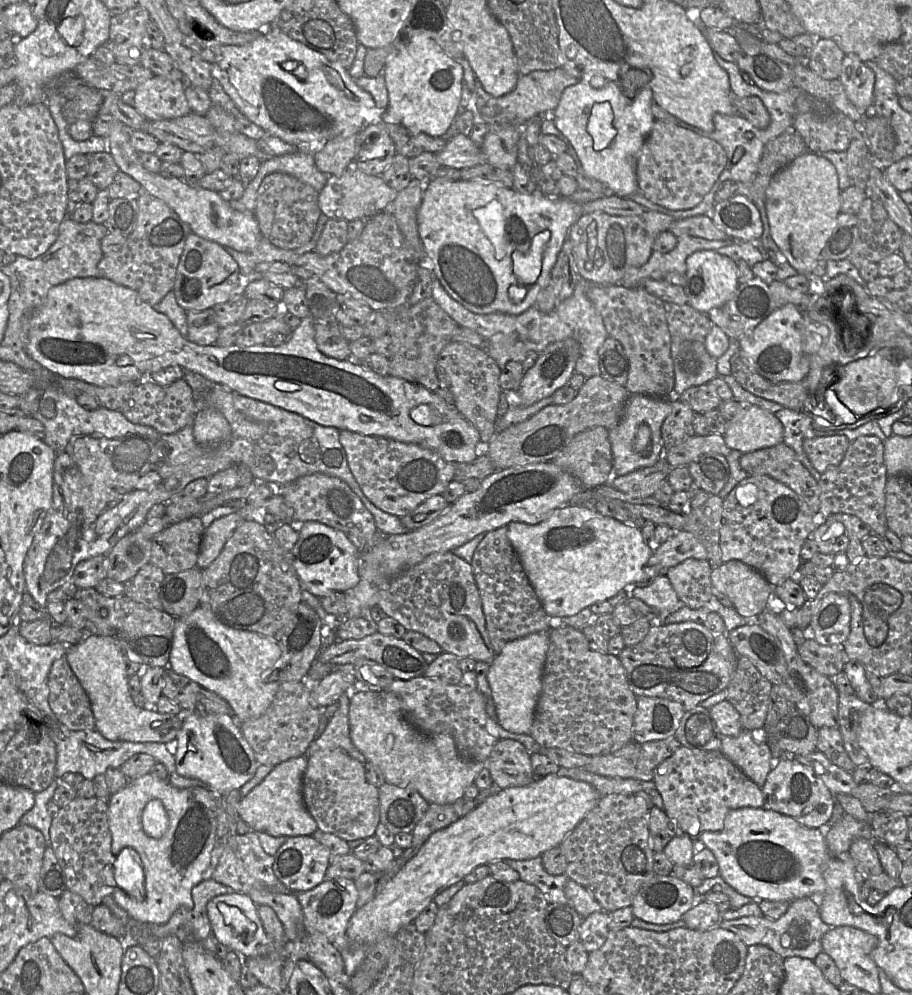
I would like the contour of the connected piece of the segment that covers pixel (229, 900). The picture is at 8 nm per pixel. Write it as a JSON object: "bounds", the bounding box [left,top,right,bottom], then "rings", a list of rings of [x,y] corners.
{"bounds":[207,892,273,958],"rings":[[[239,892],[211,899],[207,904],[207,915],[217,942],[245,958],[268,955],[273,950],[273,942],[265,932],[257,907],[249,896]]]}

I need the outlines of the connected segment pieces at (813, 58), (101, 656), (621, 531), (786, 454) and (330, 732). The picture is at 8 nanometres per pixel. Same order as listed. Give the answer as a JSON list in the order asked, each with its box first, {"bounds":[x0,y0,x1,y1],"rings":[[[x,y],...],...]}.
[{"bounds":[806,39,845,80],"rings":[[[831,39],[816,40],[808,51],[806,65],[818,76],[833,80],[839,77],[845,53]]]},{"bounds":[65,635,184,744],"rings":[[[86,635],[81,642],[68,646],[65,658],[89,697],[95,730],[103,737],[110,741],[162,744],[175,740],[182,726],[184,711],[177,715],[164,715],[156,710],[137,707],[128,687],[129,677],[123,652],[113,640],[104,636]]]},{"bounds":[508,505,653,617],"rings":[[[584,505],[557,508],[541,522],[529,525],[511,522],[508,538],[546,613],[551,617],[568,617],[592,604],[618,594],[627,584],[642,580],[643,569],[653,554],[644,542],[640,529],[604,516]]]},{"bounds":[740,442,820,516],"rings":[[[784,442],[742,454],[740,466],[750,476],[765,475],[785,484],[807,504],[812,516],[820,511],[817,481]]]},{"bounds":[303,692,365,765],"rings":[[[345,692],[338,699],[338,710],[330,719],[324,732],[307,748],[303,757],[309,757],[316,751],[340,748],[364,765],[365,756],[354,746],[350,737],[349,706],[351,692]]]}]

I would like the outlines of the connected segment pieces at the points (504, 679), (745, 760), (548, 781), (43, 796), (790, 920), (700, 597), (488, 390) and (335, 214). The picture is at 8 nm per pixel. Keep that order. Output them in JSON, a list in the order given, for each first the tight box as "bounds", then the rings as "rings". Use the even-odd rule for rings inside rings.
[{"bounds":[487,630,550,734],"rings":[[[550,630],[508,642],[489,666],[487,681],[495,703],[498,724],[516,734],[529,734],[542,689],[542,676]]]},{"bounds":[720,730,780,788],"rings":[[[743,730],[738,736],[722,737],[720,751],[760,788],[780,758],[773,759],[766,742],[756,737],[758,731]]]},{"bounds":[346,774,600,945],"rings":[[[557,774],[534,780],[526,786],[496,792],[458,821],[434,832],[412,859],[389,880],[382,882],[374,897],[354,912],[346,929],[346,938],[354,945],[371,945],[384,937],[396,935],[413,922],[435,896],[462,880],[477,866],[504,859],[528,860],[558,847],[600,798],[600,793],[592,785]]]},{"bounds":[19,779,57,848],"rings":[[[55,779],[45,790],[35,793],[35,804],[20,819],[19,824],[29,825],[39,830],[45,840],[46,847],[51,848],[50,826],[52,815],[49,814],[47,803],[52,800],[55,789],[57,788],[57,779]]]},{"bounds":[719,898,832,960],"rings":[[[811,898],[790,902],[787,911],[778,919],[765,916],[746,916],[732,920],[721,920],[719,927],[735,933],[748,947],[764,945],[782,958],[798,956],[814,960],[822,952],[822,938],[832,928],[821,919],[819,907]]]},{"bounds":[664,558,713,610],"rings":[[[689,558],[666,569],[664,574],[668,577],[679,600],[685,606],[696,610],[703,607],[713,596],[712,569],[708,560]]]},{"bounds":[435,341,503,442],"rings":[[[451,341],[440,352],[435,371],[440,388],[453,394],[454,406],[479,431],[480,441],[489,442],[495,434],[498,405],[503,392],[499,383],[501,369],[495,360],[483,348]]]},{"bounds":[318,166,397,222],"rings":[[[351,166],[341,176],[328,176],[325,186],[318,192],[318,204],[321,213],[327,218],[350,222],[368,219],[389,209],[396,195],[397,192],[381,176],[367,175]]]}]

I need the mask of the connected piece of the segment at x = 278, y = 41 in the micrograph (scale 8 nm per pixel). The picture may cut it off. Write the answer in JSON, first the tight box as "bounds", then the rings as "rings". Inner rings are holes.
{"bounds":[213,32,383,155],"rings":[[[264,32],[242,46],[224,45],[214,49],[214,55],[213,78],[219,81],[236,107],[268,135],[277,137],[300,151],[314,155],[337,136],[358,134],[366,126],[381,122],[383,110],[376,106],[368,92],[356,85],[347,69],[283,32]],[[300,66],[306,69],[305,79],[299,79],[294,74],[294,70]]]}

